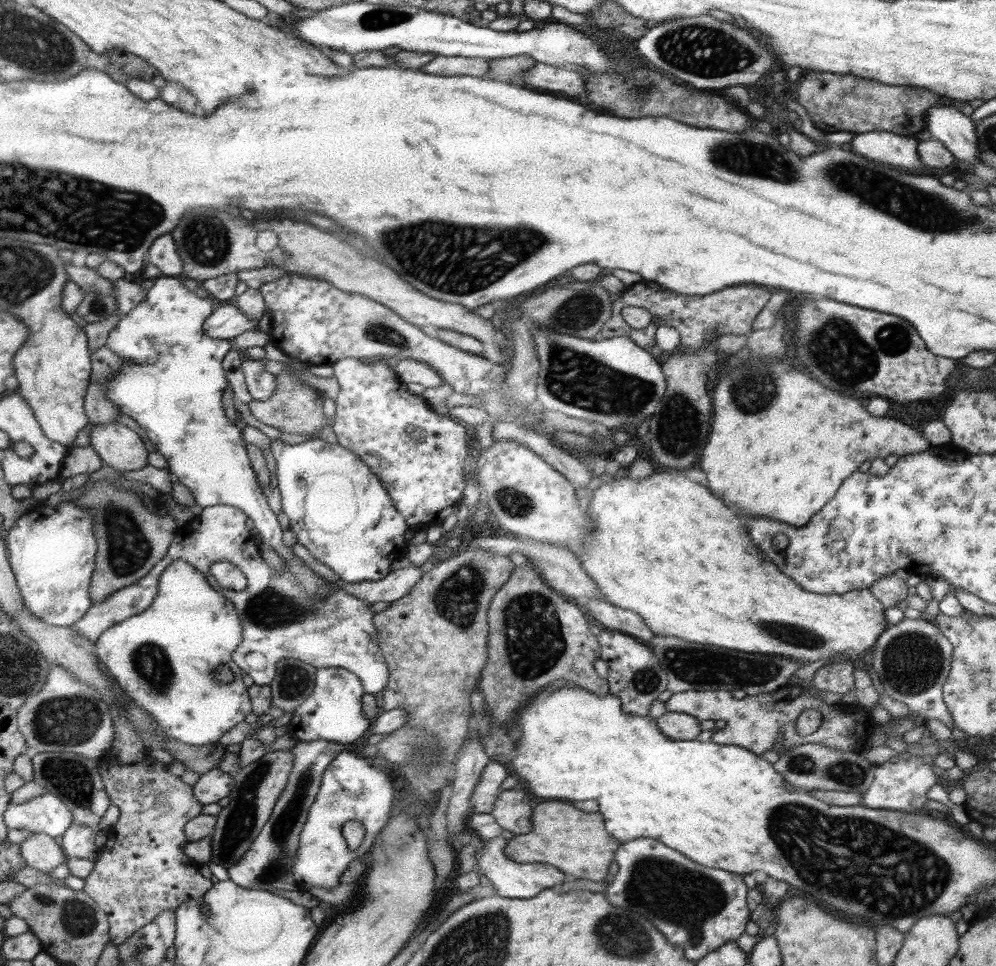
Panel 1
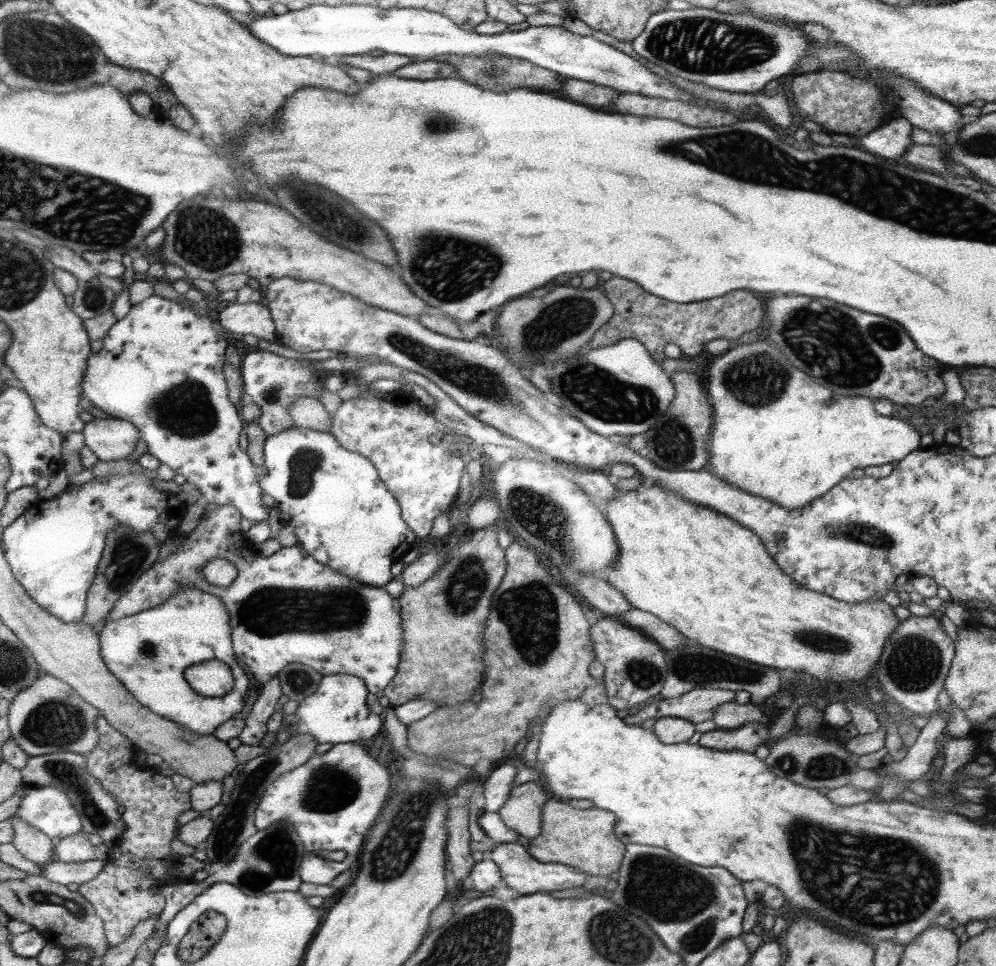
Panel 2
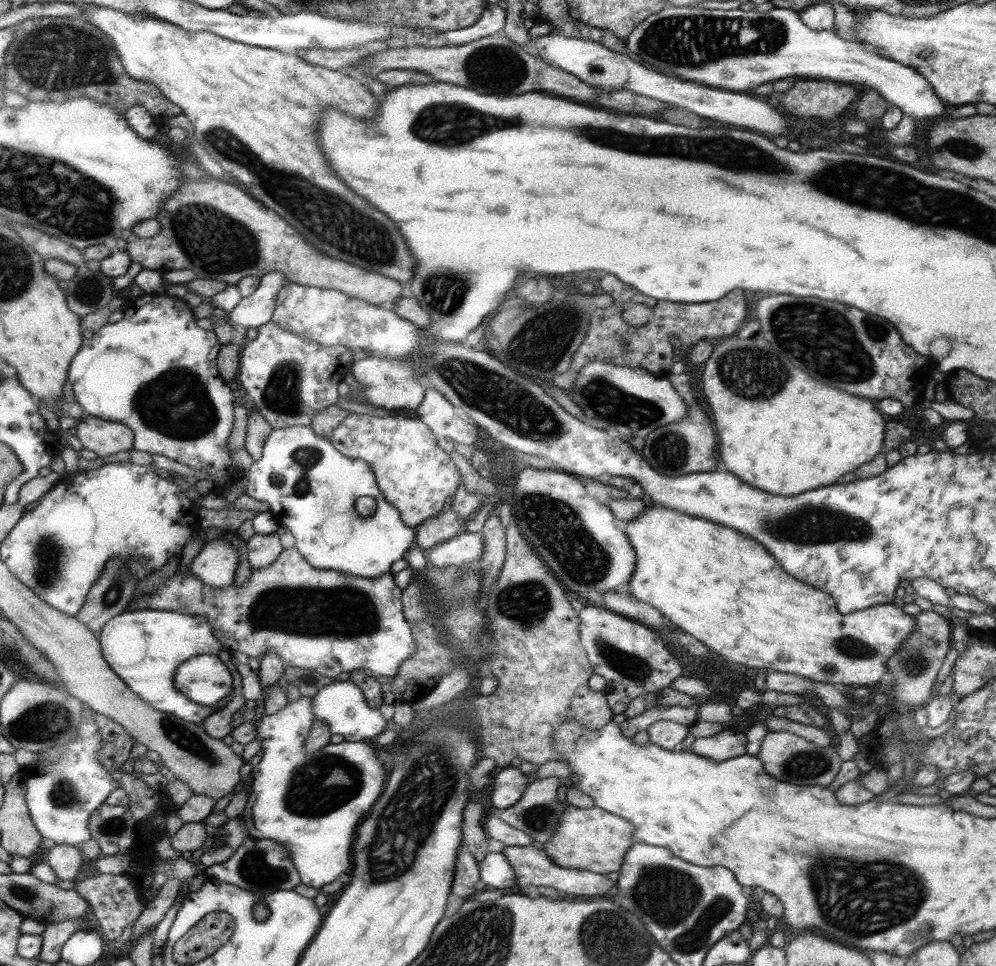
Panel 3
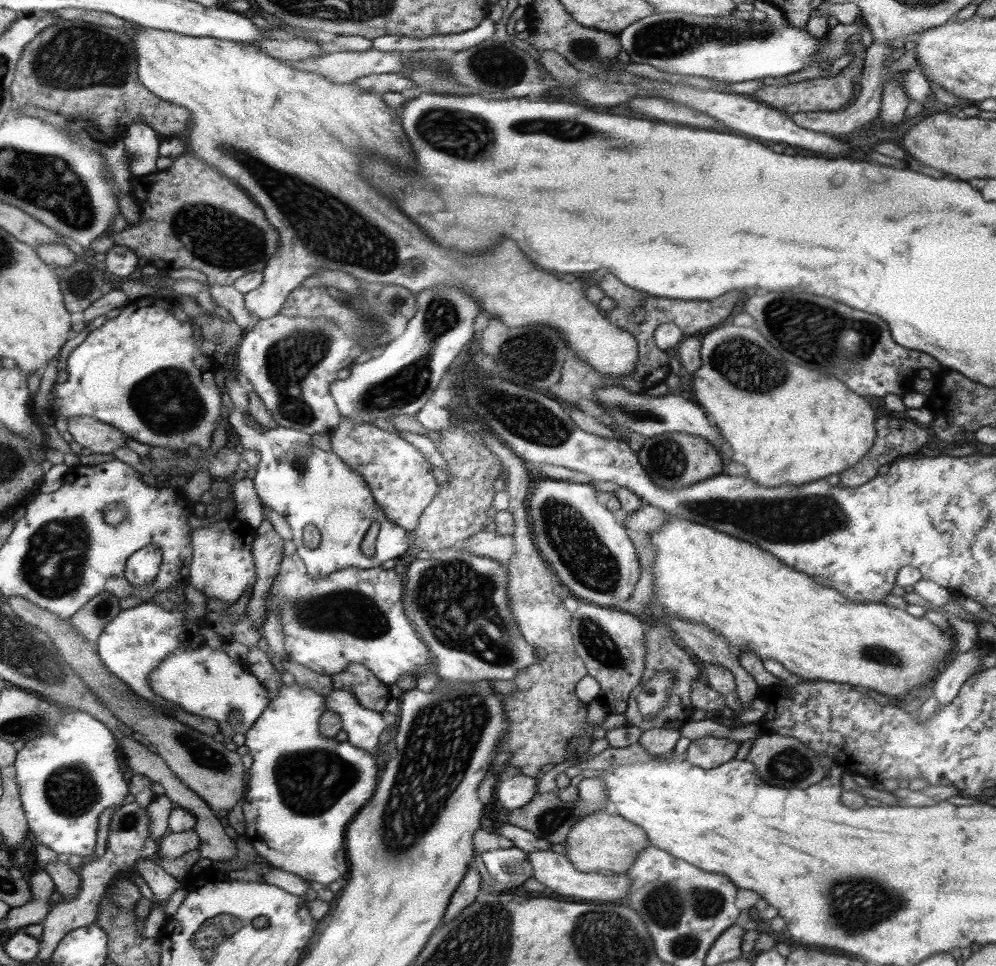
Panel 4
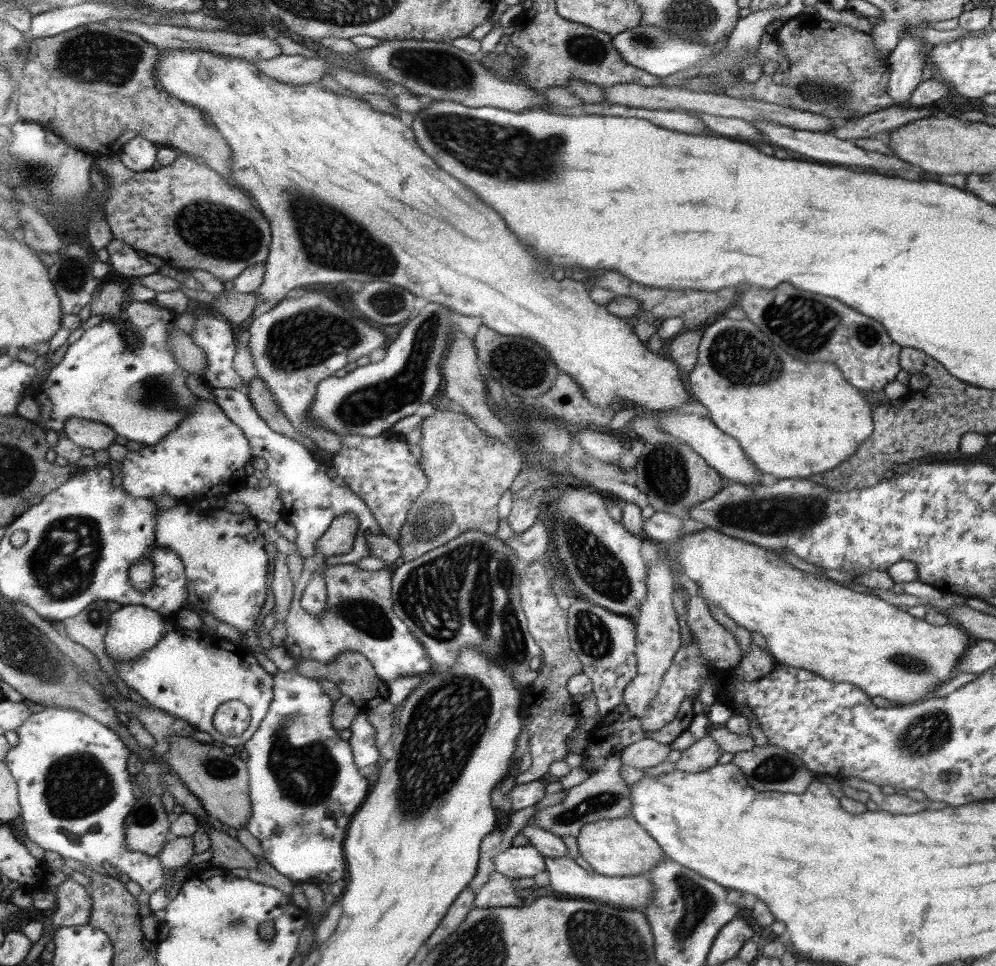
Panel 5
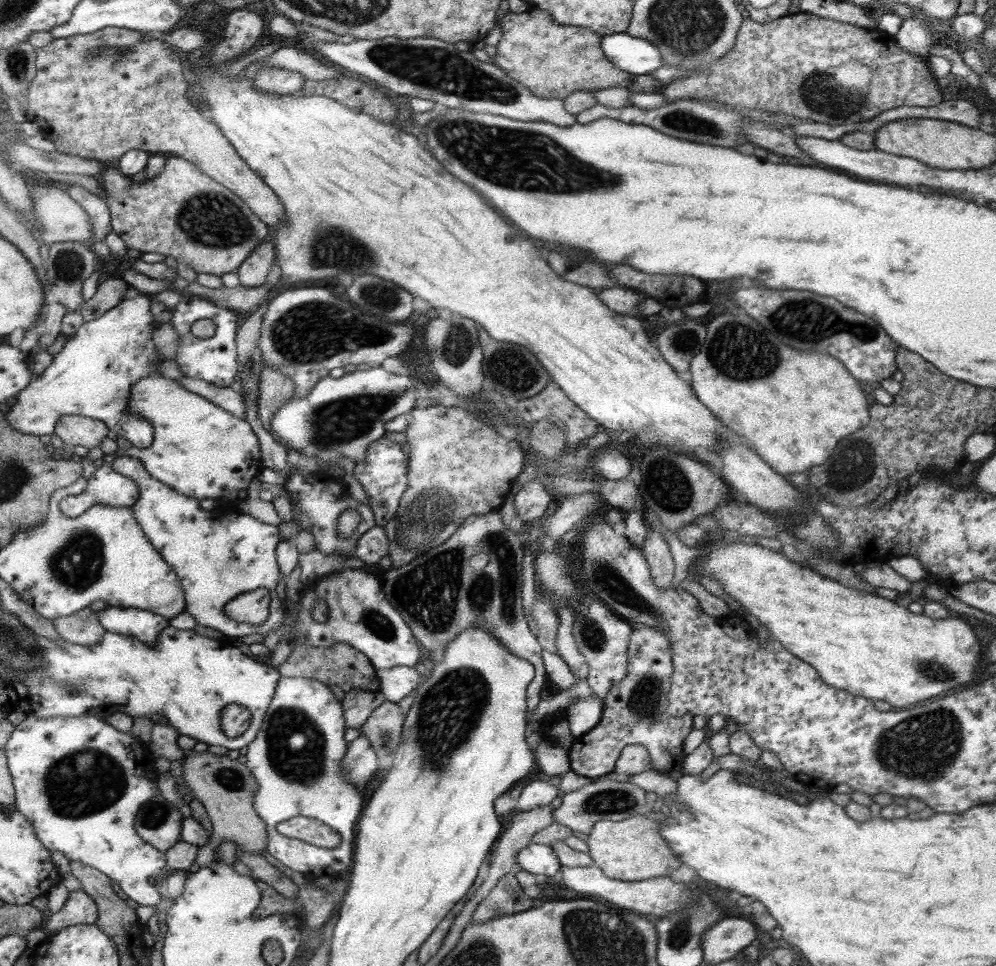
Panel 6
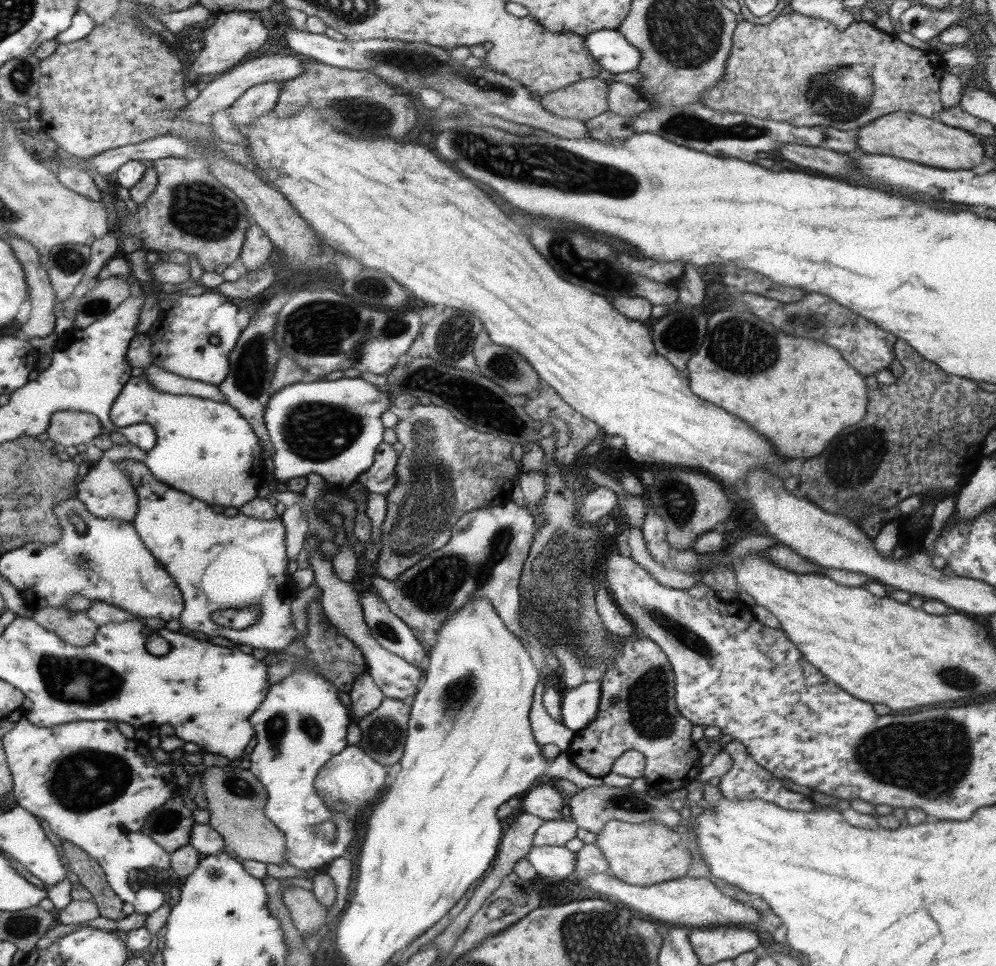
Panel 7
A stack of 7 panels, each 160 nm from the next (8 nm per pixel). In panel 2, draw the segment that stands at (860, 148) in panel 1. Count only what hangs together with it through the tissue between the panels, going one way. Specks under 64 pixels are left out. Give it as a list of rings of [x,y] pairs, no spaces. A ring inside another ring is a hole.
[[[894,117],[886,124],[871,130],[860,137],[860,144],[870,154],[878,154],[884,158],[900,158],[913,143],[911,132],[913,126],[902,117]]]

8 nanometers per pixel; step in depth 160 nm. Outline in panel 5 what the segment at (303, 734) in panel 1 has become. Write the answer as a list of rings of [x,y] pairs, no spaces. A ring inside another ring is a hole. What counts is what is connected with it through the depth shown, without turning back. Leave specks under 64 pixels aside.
[[[361,712],[354,719],[349,728],[351,737],[347,740],[352,749],[354,764],[358,768],[374,764],[380,755],[376,748],[376,729],[370,724],[367,712]]]

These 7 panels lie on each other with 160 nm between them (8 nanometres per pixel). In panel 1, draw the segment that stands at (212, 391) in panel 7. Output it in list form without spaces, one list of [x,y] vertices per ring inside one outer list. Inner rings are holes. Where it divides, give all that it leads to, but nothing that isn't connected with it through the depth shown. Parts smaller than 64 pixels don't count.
[[[328,434],[299,444],[272,440],[269,448],[276,460],[276,482],[282,496],[282,511],[289,518],[289,530],[318,562],[326,564],[346,582],[354,583],[384,578],[395,560],[407,556],[404,535],[410,528],[409,524],[396,510],[380,479],[354,452],[334,442]]]

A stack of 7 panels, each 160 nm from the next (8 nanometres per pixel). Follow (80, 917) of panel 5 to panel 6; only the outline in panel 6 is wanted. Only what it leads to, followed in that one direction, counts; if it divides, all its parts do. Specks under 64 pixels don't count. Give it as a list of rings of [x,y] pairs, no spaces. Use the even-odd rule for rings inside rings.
[[[69,892],[68,899],[62,907],[62,911],[50,916],[46,924],[46,934],[53,935],[57,932],[75,924],[94,924],[98,917],[97,905],[94,900],[84,892]]]

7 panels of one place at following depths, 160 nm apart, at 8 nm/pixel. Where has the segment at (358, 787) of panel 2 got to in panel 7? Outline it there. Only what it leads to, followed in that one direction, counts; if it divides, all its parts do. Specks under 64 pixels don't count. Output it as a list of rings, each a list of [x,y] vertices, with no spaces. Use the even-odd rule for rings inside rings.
[[[300,667],[295,671],[292,671],[292,674],[287,678],[284,678],[280,683],[274,684],[269,687],[268,694],[264,697],[264,700],[260,703],[260,706],[250,715],[249,721],[255,730],[255,736],[257,740],[257,744],[254,747],[252,753],[250,754],[250,767],[249,771],[256,776],[256,778],[264,785],[266,792],[268,793],[268,800],[264,807],[265,815],[278,827],[278,830],[282,832],[285,836],[286,846],[287,846],[287,862],[292,864],[292,866],[296,866],[296,868],[308,871],[312,868],[323,867],[322,872],[326,872],[327,867],[335,858],[340,858],[340,856],[346,856],[344,854],[345,847],[350,845],[352,842],[352,838],[354,839],[354,834],[352,834],[352,828],[354,828],[353,818],[347,816],[347,814],[340,815],[335,812],[335,810],[330,810],[317,794],[316,787],[313,785],[314,779],[318,774],[320,768],[322,768],[323,764],[326,764],[326,761],[329,761],[334,755],[338,754],[343,748],[346,748],[348,745],[346,741],[346,730],[348,725],[352,722],[351,715],[342,705],[340,699],[338,699],[339,690],[330,682],[326,682],[322,676],[318,676],[318,674],[314,674],[313,670],[308,670],[306,667]],[[324,821],[334,821],[337,826],[337,831],[335,832],[335,839],[331,842],[326,841],[325,839],[321,839],[320,837],[316,837],[312,828],[316,826],[316,824],[320,824],[320,822]]]

